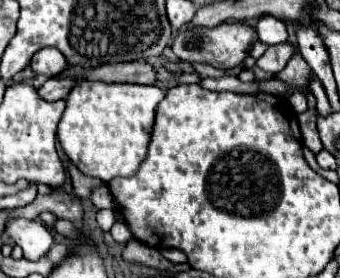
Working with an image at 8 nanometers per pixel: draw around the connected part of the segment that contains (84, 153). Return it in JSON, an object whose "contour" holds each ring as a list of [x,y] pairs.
{"contour":[[[78,82],[66,100],[66,110],[58,124],[58,140],[68,158],[92,178],[110,182],[116,176],[130,176],[146,158],[154,126],[156,106],[164,92],[156,86]]]}

